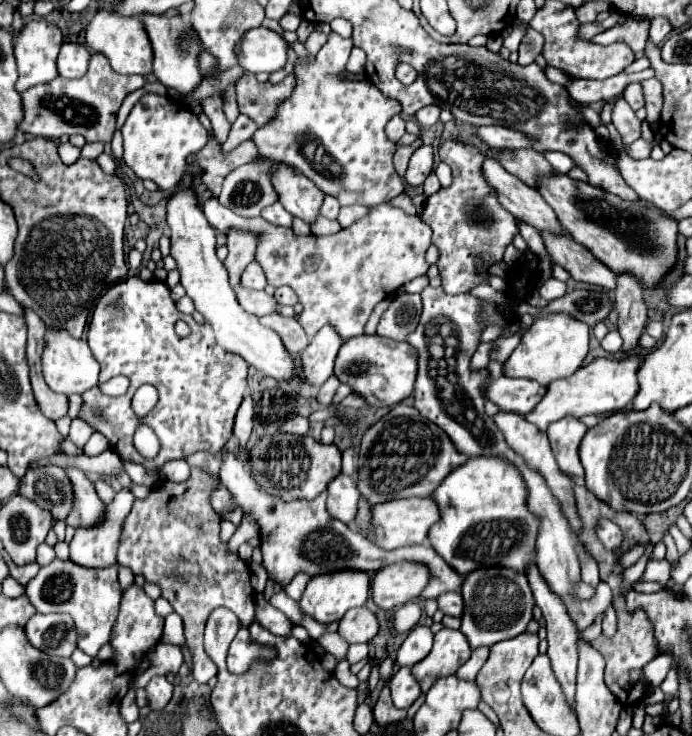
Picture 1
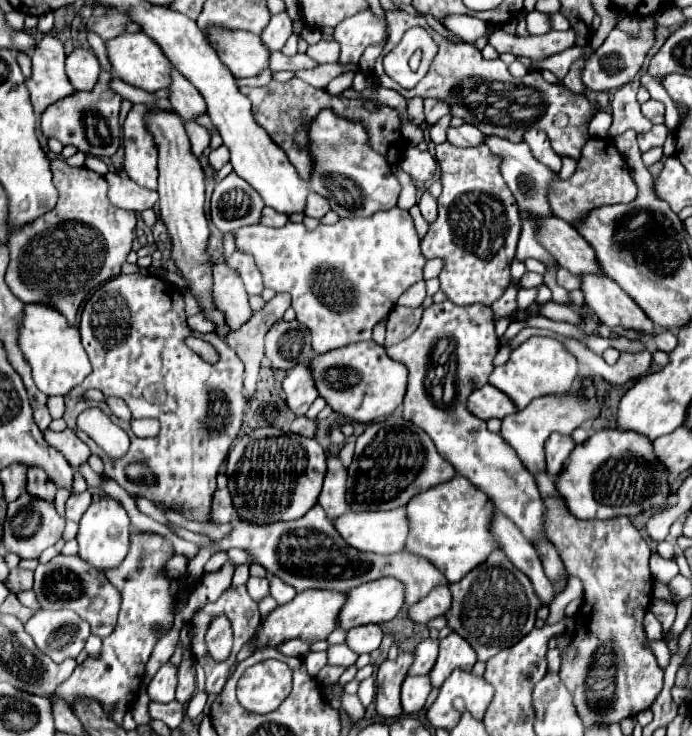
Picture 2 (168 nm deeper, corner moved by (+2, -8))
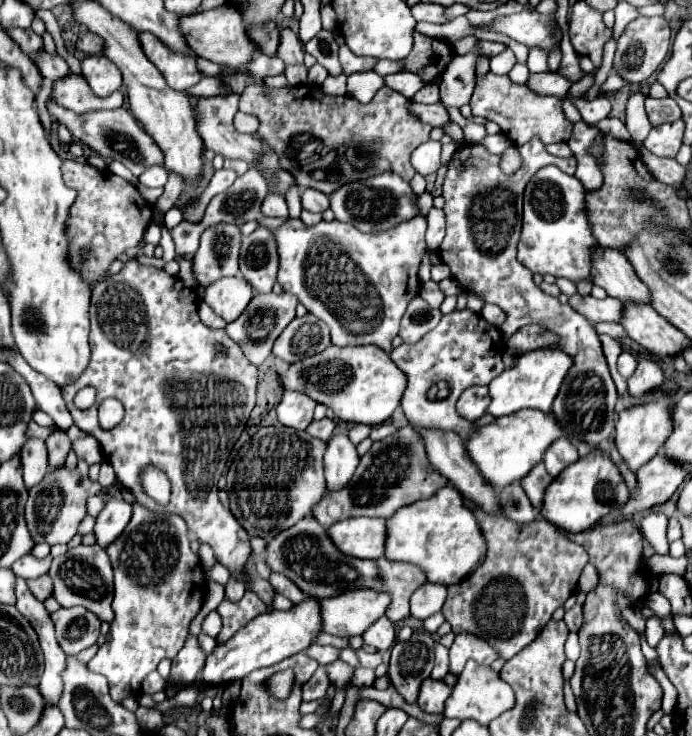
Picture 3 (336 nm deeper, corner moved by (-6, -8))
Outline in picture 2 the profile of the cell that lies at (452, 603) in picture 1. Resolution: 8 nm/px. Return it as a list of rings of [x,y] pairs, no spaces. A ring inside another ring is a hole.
[[[437,587],[431,591],[425,599],[411,605],[407,611],[407,617],[415,623],[429,623],[431,619],[445,615],[447,607],[451,607],[451,593],[449,587]]]

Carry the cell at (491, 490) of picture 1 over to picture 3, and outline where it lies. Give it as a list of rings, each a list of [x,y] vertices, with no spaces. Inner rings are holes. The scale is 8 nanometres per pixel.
[[[453,485],[441,487],[431,499],[415,501],[387,519],[385,559],[417,565],[431,583],[453,585],[469,577],[485,557],[487,545],[475,515],[463,505]]]

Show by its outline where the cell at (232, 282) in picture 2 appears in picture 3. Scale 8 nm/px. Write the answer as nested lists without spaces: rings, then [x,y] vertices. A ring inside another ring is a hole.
[[[225,277],[225,279],[219,279],[217,283],[213,283],[213,285],[209,285],[205,289],[203,301],[221,319],[231,323],[243,313],[243,307],[249,305],[251,297],[253,297],[253,293],[251,293],[251,287],[249,287],[249,283],[245,279],[241,279],[241,277]]]

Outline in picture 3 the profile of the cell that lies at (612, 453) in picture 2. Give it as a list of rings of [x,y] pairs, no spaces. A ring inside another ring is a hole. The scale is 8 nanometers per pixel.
[[[599,451],[579,459],[551,481],[551,487],[547,487],[543,497],[541,515],[567,533],[581,533],[587,531],[587,527],[593,527],[601,517],[609,515],[615,509],[615,503],[621,505],[627,499],[629,491],[623,477],[619,475],[613,461]]]

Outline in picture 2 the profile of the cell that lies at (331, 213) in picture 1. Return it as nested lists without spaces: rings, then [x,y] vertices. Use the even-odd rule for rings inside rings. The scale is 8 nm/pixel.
[[[311,191],[311,195],[307,197],[307,209],[305,209],[305,215],[315,217],[315,219],[321,219],[329,209],[331,209],[331,207],[329,207],[327,199],[323,199],[321,195],[317,195],[317,193]]]

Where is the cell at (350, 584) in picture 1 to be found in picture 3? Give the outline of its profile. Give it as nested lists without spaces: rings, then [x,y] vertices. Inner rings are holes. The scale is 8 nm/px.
[[[307,599],[289,611],[269,609],[241,627],[227,643],[217,643],[213,653],[207,655],[203,671],[199,675],[201,685],[227,685],[247,677],[251,671],[275,665],[285,657],[305,651],[311,639],[321,631],[321,611],[317,599]]]

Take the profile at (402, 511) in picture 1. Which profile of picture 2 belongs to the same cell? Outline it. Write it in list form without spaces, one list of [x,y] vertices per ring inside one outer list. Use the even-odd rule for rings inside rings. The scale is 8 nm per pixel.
[[[405,507],[391,509],[391,511],[365,511],[365,513],[347,513],[333,521],[341,537],[359,551],[379,553],[379,555],[391,555],[403,551],[403,543],[407,539],[409,523],[407,523],[407,511]]]

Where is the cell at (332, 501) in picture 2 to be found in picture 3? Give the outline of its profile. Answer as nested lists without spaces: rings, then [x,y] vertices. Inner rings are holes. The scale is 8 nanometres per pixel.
[[[339,433],[327,441],[323,465],[325,465],[327,491],[343,489],[349,483],[349,479],[353,477],[353,473],[359,465],[359,455],[347,435]]]

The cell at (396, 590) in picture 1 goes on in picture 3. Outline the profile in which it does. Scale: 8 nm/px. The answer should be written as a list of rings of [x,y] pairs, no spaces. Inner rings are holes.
[[[371,589],[345,591],[331,599],[319,599],[323,631],[341,637],[363,635],[373,621],[385,615],[389,601],[387,593],[375,593]]]

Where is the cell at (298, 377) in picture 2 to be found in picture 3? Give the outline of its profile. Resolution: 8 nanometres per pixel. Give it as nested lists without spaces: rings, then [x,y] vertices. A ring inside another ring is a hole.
[[[285,391],[283,399],[277,407],[279,423],[285,427],[293,427],[297,431],[303,431],[313,421],[315,405],[317,403],[307,395],[301,395],[297,391]]]

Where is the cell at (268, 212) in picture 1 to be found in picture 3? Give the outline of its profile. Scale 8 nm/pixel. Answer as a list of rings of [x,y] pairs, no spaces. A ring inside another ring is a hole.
[[[267,193],[263,199],[263,215],[265,217],[287,217],[287,203],[283,195],[277,193]]]

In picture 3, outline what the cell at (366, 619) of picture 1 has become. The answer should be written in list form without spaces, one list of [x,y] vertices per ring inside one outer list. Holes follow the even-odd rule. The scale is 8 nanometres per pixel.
[[[383,617],[383,619],[377,619],[365,633],[363,633],[363,639],[367,645],[375,647],[377,651],[387,651],[393,643],[395,643],[395,625]]]

